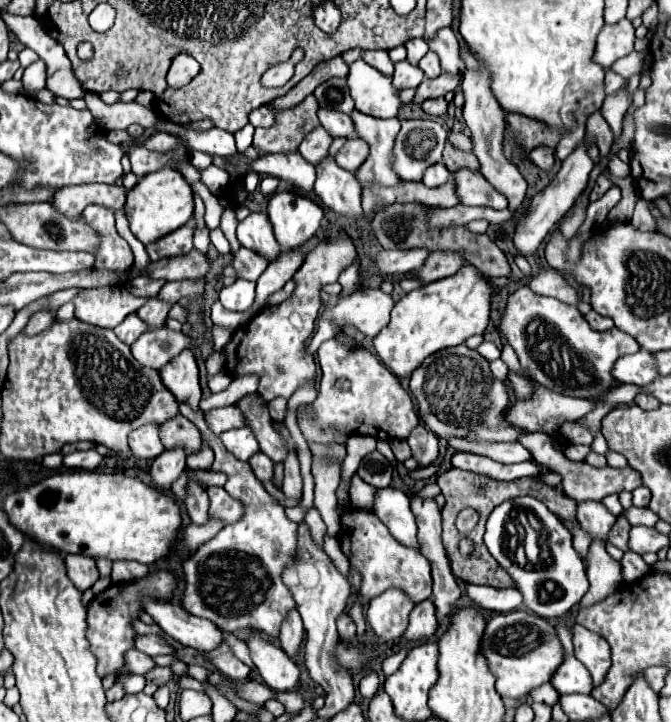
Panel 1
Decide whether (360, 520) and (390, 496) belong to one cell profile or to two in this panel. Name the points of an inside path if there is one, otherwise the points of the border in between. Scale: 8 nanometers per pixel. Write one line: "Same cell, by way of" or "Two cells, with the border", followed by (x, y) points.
Two cells, with the border (372, 510), (372, 513), (388, 527), (390, 533), (400, 543), (419, 549)

